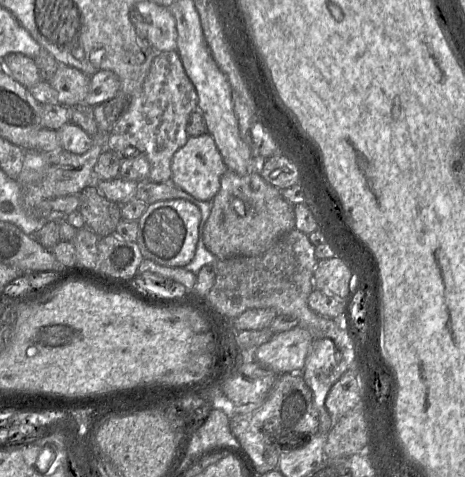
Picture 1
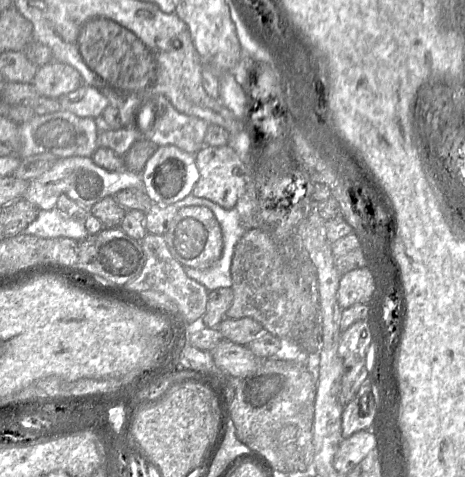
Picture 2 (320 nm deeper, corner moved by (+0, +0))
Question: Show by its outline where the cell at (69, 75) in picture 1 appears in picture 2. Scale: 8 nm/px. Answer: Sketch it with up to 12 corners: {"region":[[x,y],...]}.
{"region":[[55,60],[31,83],[41,96],[60,98],[83,85],[74,67]]}

